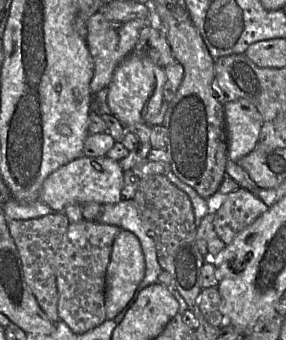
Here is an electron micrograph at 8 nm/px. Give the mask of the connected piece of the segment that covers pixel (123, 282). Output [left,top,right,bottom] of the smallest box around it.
[106,229,145,319]

